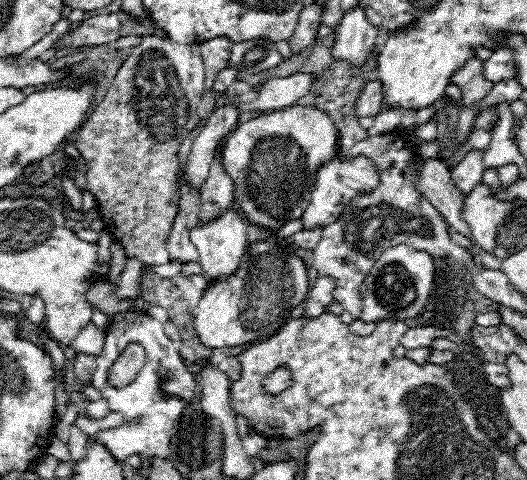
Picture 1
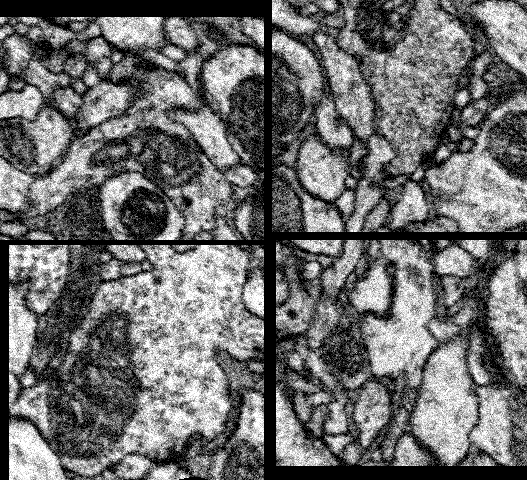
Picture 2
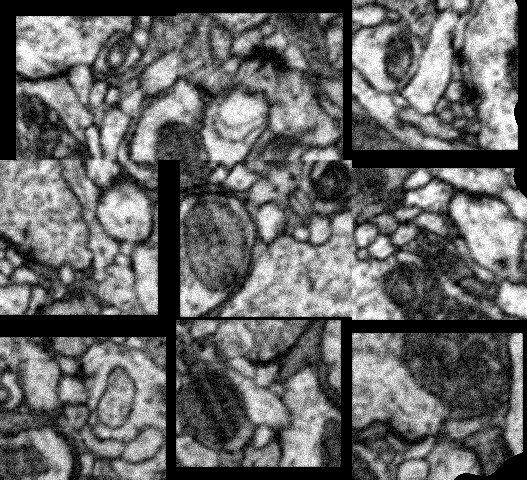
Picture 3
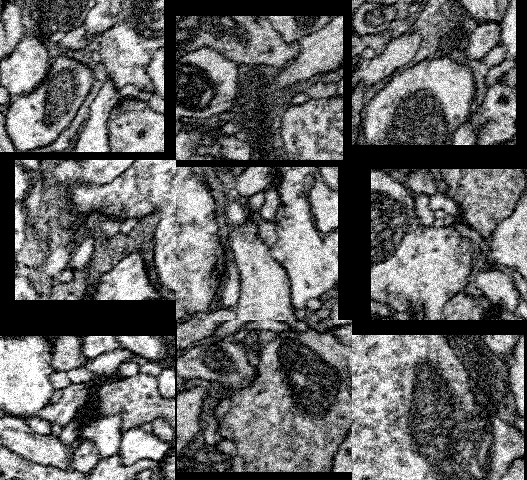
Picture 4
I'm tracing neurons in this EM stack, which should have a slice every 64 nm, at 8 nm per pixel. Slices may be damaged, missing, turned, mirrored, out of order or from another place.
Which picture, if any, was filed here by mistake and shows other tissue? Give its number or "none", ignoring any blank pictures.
none

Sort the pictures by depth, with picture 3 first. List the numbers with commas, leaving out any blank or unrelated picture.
3, 1, 2, 4

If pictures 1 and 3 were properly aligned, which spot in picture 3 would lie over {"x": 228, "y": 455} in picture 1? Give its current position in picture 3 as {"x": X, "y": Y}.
{"x": 247, "y": 404}

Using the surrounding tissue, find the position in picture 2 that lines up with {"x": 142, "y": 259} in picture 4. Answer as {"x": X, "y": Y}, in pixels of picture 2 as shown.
{"x": 243, "y": 405}

